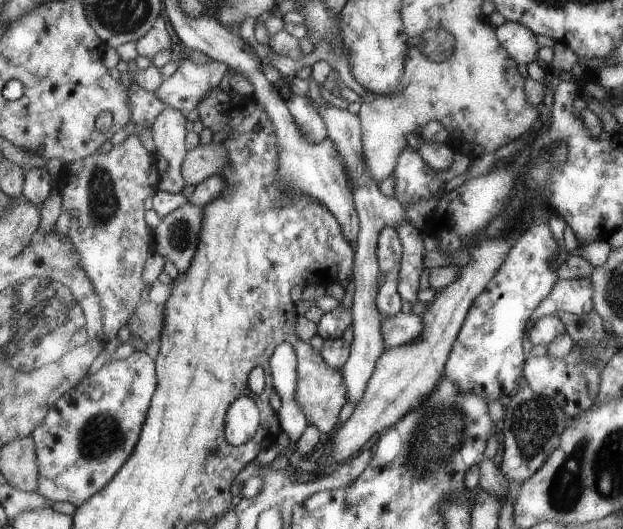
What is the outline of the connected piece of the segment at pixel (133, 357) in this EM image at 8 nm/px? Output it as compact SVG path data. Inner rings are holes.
M133 351L126 359L111 359L94 374L85 375L69 392L65 393L47 418L33 431L40 476L38 494L49 503L70 502L73 506L83 505L93 494L99 493L119 472L121 465L132 454L142 427L150 396L155 390L156 370L153 360L143 351Z

